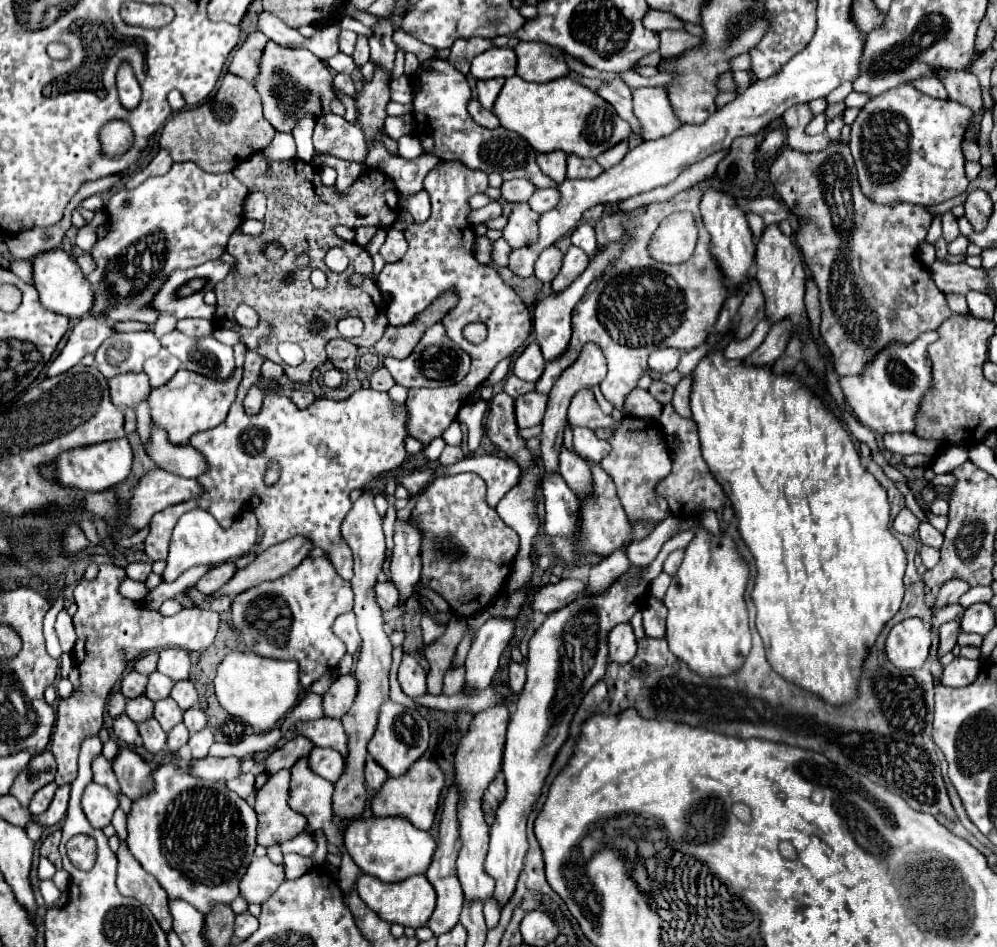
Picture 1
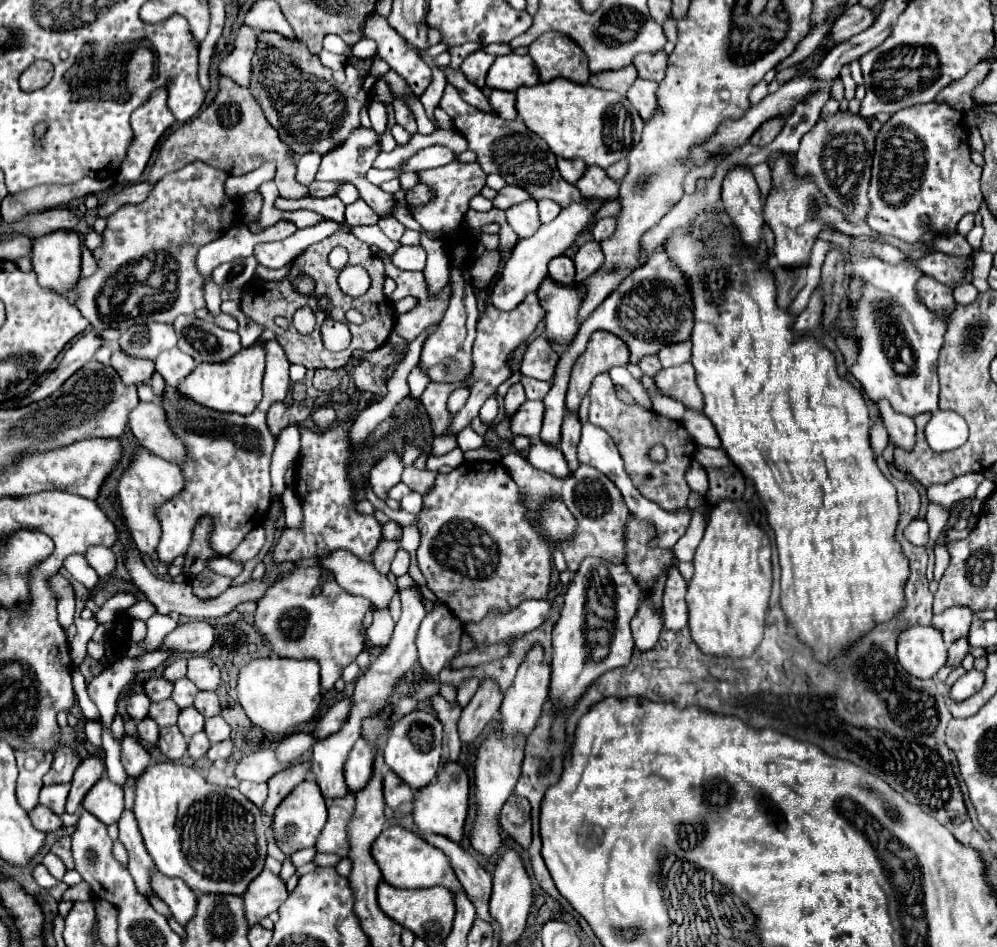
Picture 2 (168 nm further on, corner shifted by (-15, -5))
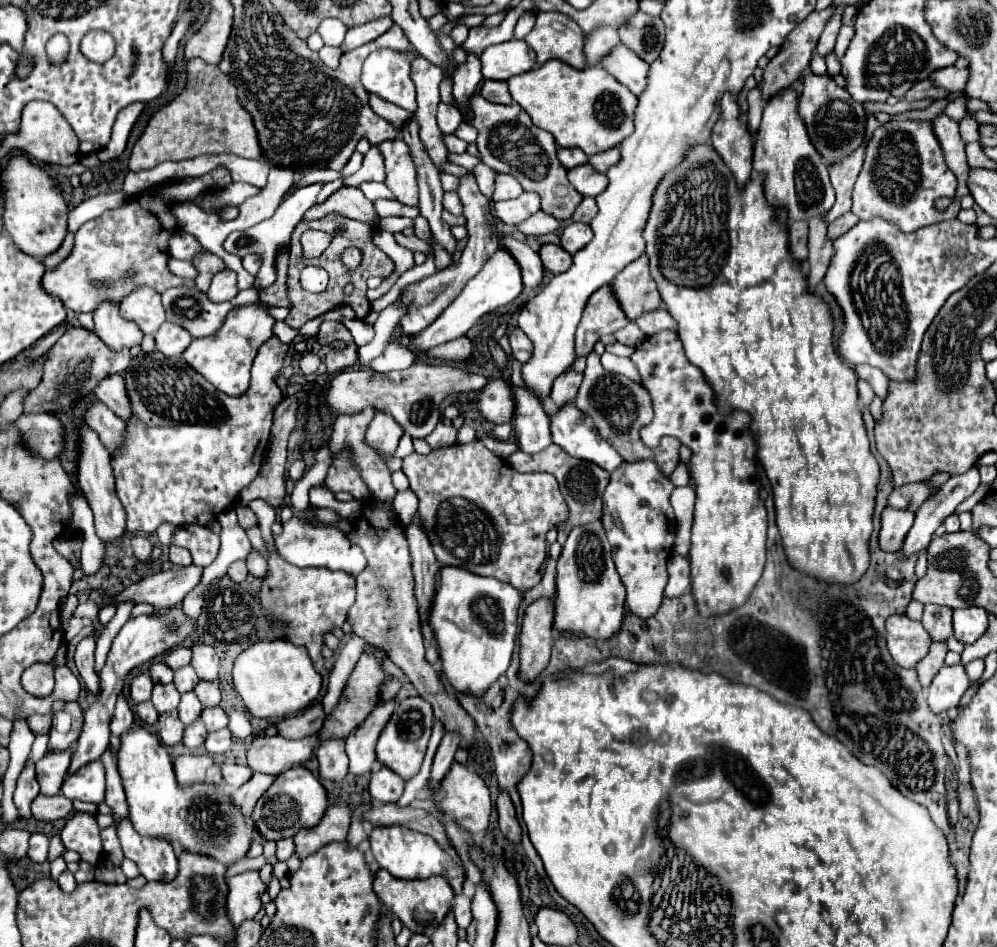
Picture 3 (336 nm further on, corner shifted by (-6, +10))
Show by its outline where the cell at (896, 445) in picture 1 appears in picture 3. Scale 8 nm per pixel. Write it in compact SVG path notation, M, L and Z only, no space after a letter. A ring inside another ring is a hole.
M858 365L856 367L856 375L864 381L868 381L872 387L874 387L874 393L878 397L886 397L886 389L888 389L888 377L876 369L876 367L870 367L870 365Z

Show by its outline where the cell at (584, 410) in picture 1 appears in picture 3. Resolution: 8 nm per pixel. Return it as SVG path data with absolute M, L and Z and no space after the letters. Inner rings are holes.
M594 351L588 355L584 381L578 389L574 403L578 409L582 409L586 415L592 417L598 433L604 439L608 439L608 443L622 455L624 461L654 459L654 461L658 461L658 465L662 467L662 471L666 475L670 475L674 471L674 467L678 463L678 449L680 449L680 441L676 437L662 437L658 447L646 447L640 439L640 429L646 427L654 415L648 391L640 383L636 383L624 375L606 371L600 365L600 357Z

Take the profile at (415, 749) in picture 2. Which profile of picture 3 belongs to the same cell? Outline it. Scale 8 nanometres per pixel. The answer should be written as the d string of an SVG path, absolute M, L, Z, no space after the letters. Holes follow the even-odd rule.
M422 697L404 699L394 709L388 725L384 727L384 731L378 739L378 745L376 745L378 761L384 767L398 773L404 781L412 779L414 775L418 775L418 771L422 767L426 747L428 747L428 739L430 739L430 731L432 731L432 705L428 701L424 701Z

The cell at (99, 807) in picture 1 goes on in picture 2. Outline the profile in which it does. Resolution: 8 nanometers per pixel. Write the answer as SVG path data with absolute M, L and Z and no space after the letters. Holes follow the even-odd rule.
M103 776L83 798L83 808L87 808L107 826L117 824L125 810L123 788L113 784L107 776Z

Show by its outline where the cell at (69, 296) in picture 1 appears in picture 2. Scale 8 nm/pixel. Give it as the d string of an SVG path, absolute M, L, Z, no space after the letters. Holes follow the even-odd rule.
M57 230L37 236L31 262L43 288L67 296L81 280L81 242L77 232Z

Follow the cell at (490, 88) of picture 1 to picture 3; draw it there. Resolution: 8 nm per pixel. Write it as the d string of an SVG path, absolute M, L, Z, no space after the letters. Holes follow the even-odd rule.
M484 81L480 87L480 95L490 103L502 103L502 105L512 103L508 83L502 83L502 81Z

